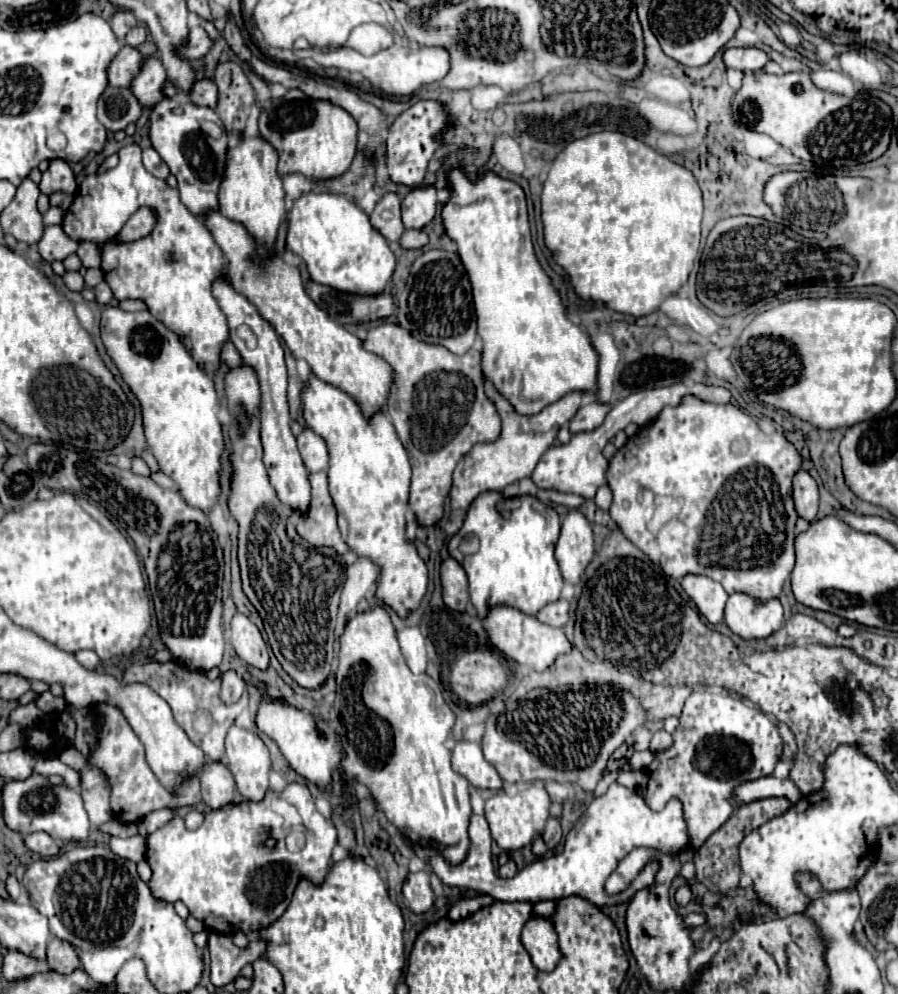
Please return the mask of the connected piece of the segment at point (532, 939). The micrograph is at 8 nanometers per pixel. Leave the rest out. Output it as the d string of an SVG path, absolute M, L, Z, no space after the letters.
M532 915L522 929L522 941L532 957L532 963L540 971L552 971L558 965L560 961L558 935L550 919Z

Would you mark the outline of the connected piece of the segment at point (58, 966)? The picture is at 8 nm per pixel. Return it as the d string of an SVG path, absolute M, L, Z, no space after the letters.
M56 937L48 941L48 961L46 963L56 973L72 973L74 969L80 967L76 949L70 943L56 939Z

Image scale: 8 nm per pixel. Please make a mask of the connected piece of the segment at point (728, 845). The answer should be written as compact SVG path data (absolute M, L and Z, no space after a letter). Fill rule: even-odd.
M778 797L778 799L762 799L758 801L758 809L752 809L752 805L744 805L742 807L742 813L738 811L736 813L736 821L728 821L724 823L722 831L716 831L700 849L698 853L694 855L694 865L696 865L696 879L700 883L704 883L710 891L714 893L726 893L730 889L736 889L738 887L738 879L740 879L740 861L738 861L738 845L740 841L744 839L744 831L748 829L754 829L770 819L774 819L776 815L782 815L784 811L790 809L790 801L784 799L784 797ZM740 817L740 819L738 819Z

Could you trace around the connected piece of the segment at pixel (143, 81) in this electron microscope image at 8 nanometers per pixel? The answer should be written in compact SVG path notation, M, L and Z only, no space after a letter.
M146 57L146 63L140 71L140 75L132 83L132 93L140 101L142 107L152 109L156 103L160 103L166 95L162 93L166 85L166 71L158 57Z

